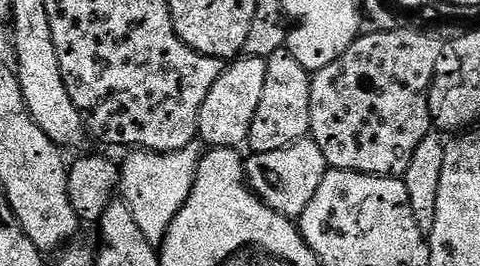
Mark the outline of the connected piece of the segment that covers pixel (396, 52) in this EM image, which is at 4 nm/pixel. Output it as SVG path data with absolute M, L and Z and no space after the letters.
M377 30L375 32L361 33L359 38L334 60L334 64L326 64L326 68L315 71L312 74L312 87L310 88L310 137L312 141L322 148L322 156L326 156L329 167L334 170L349 170L359 174L377 174L383 178L395 178L403 176L406 168L410 168L410 160L418 149L418 144L433 129L432 117L430 116L430 104L426 97L426 88L431 87L432 81L436 79L436 68L445 57L445 47L440 47L440 42L432 34L423 34L420 30Z

